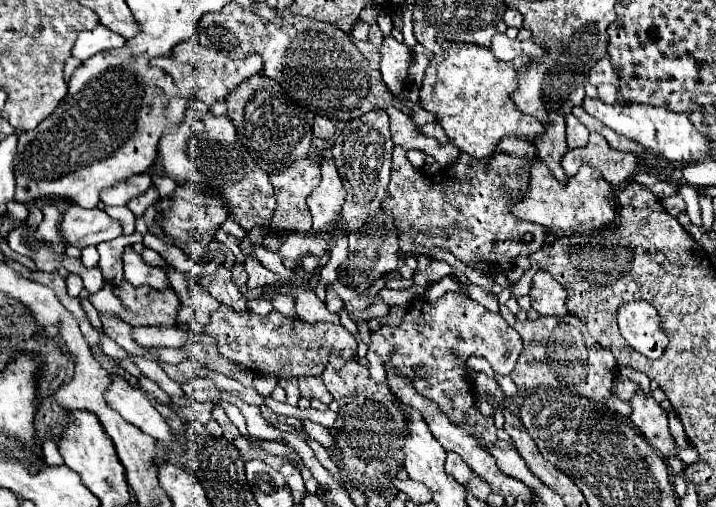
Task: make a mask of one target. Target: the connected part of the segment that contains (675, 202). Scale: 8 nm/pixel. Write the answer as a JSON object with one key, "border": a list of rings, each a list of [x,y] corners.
{"border":[[[676,193],[676,195],[672,195],[672,197],[666,197],[666,199],[660,199],[658,201],[660,205],[662,205],[662,209],[664,211],[668,211],[668,213],[680,213],[680,211],[684,211],[686,209],[686,205],[684,205],[684,201],[682,201],[682,197]]]}

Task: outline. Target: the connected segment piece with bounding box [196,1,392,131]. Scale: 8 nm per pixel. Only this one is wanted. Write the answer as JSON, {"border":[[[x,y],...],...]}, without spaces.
{"border":[[[232,1],[220,13],[204,15],[196,27],[196,35],[202,47],[216,49],[232,59],[246,57],[246,53],[258,53],[264,59],[262,73],[266,77],[278,81],[296,103],[304,103],[312,113],[330,117],[338,131],[348,125],[350,119],[374,107],[386,107],[392,95],[380,71],[368,65],[348,33],[338,29],[338,25],[294,15],[290,9],[278,11],[274,21],[266,21]]]}

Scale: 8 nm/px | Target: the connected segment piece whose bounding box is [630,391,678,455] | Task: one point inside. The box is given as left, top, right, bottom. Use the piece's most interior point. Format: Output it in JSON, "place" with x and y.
{"place":[650,419]}

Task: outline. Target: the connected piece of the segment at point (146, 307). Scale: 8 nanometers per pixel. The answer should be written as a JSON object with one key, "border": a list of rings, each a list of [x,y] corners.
{"border":[[[124,281],[122,287],[116,287],[116,295],[126,305],[122,319],[132,327],[144,327],[144,325],[172,327],[178,323],[176,319],[178,319],[180,303],[172,289],[166,291],[156,291],[150,287],[136,289]]]}

